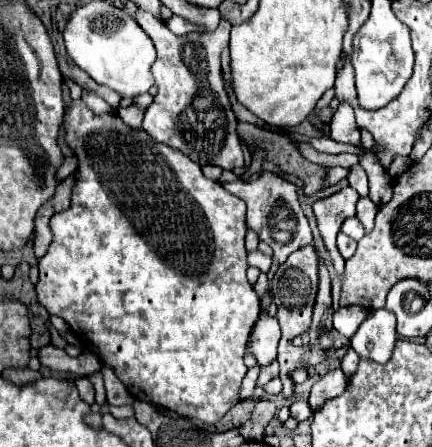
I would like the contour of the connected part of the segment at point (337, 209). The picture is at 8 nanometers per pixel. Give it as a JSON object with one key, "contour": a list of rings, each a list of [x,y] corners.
{"contour":[[[348,186],[348,188],[342,188],[340,192],[324,198],[324,200],[318,200],[314,204],[314,214],[316,214],[316,220],[318,220],[320,234],[324,238],[328,252],[330,252],[334,268],[338,270],[340,276],[344,274],[344,258],[340,256],[340,252],[336,248],[336,234],[340,232],[342,222],[356,214],[358,198],[360,198],[358,192]]]}

